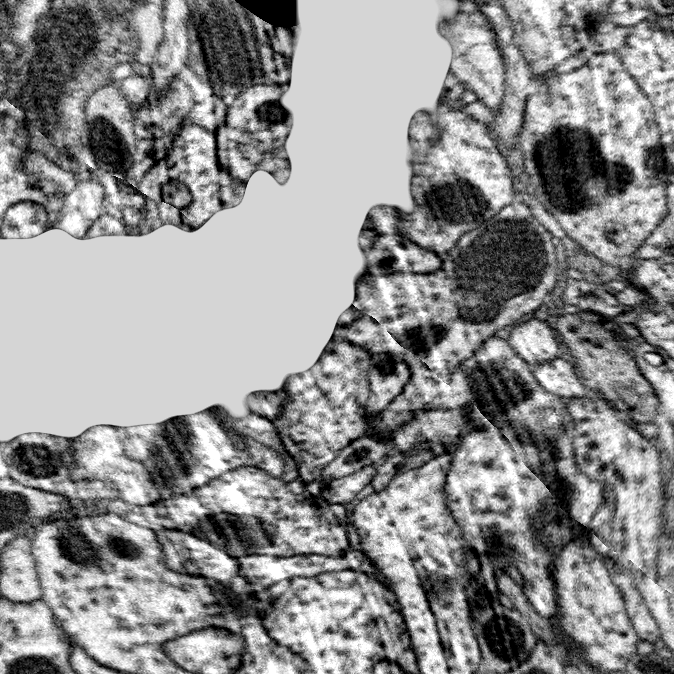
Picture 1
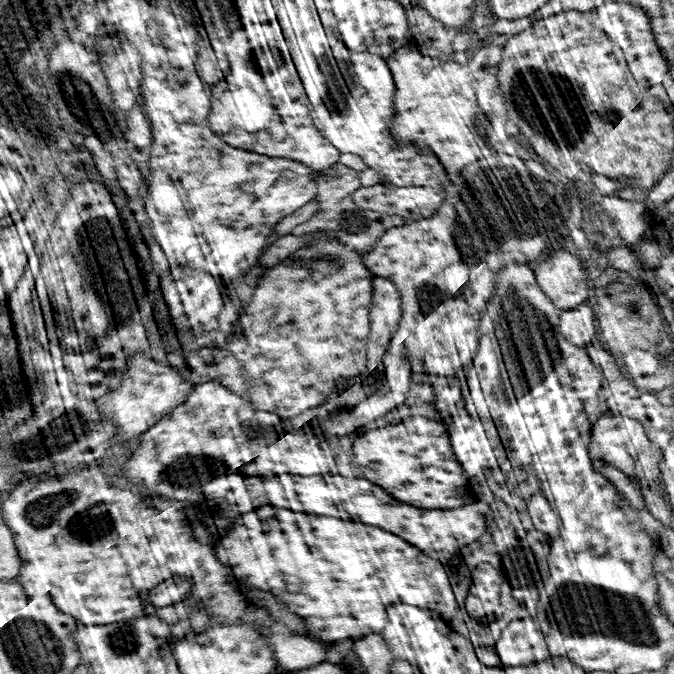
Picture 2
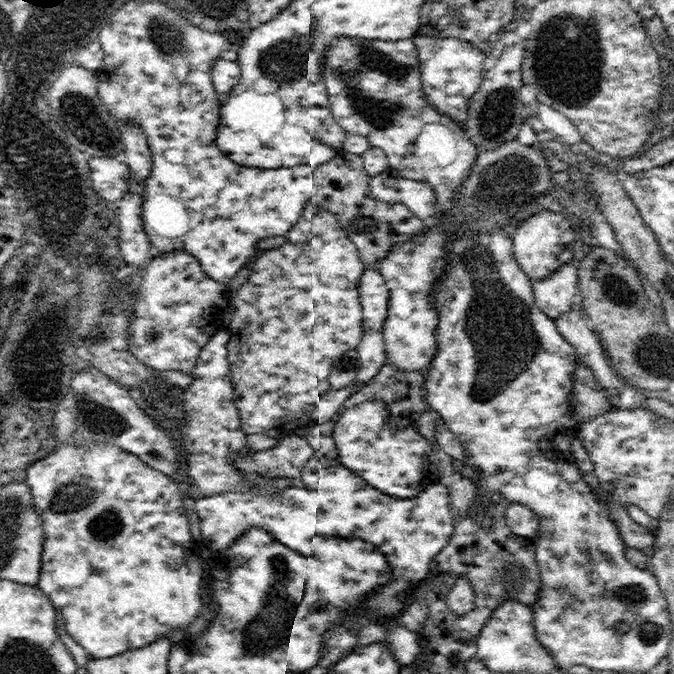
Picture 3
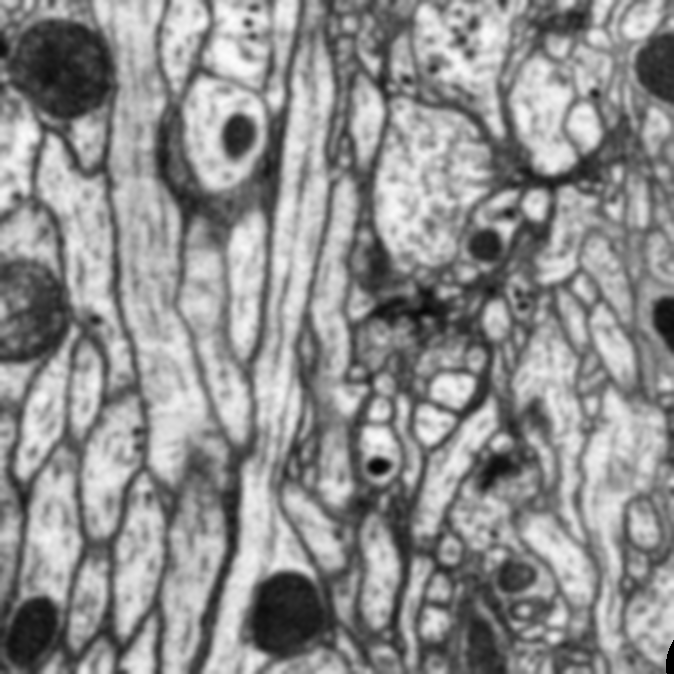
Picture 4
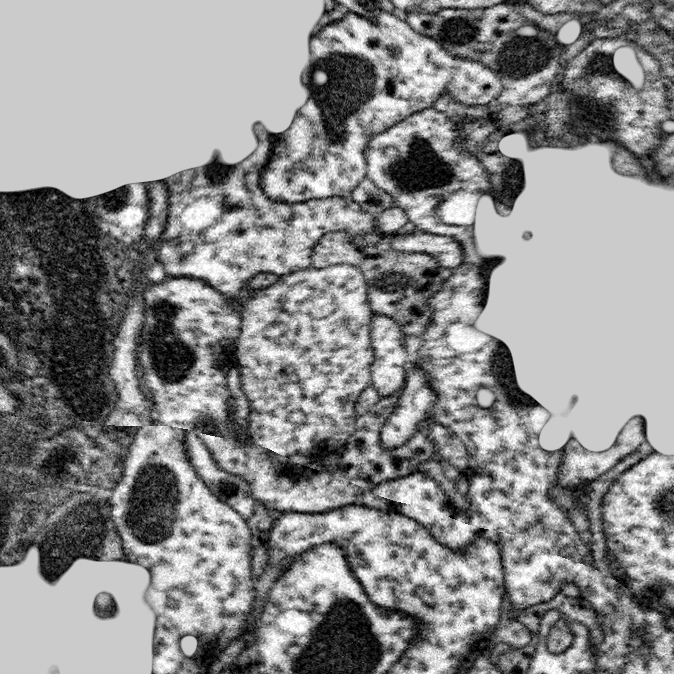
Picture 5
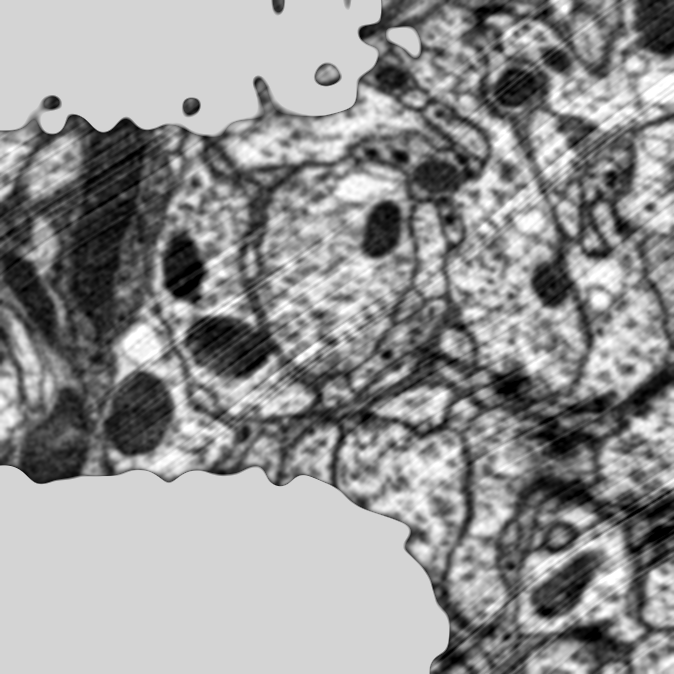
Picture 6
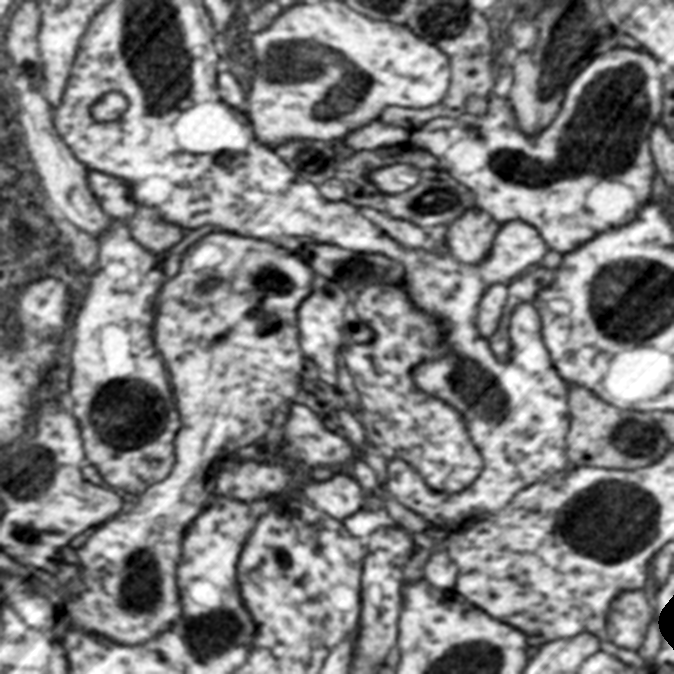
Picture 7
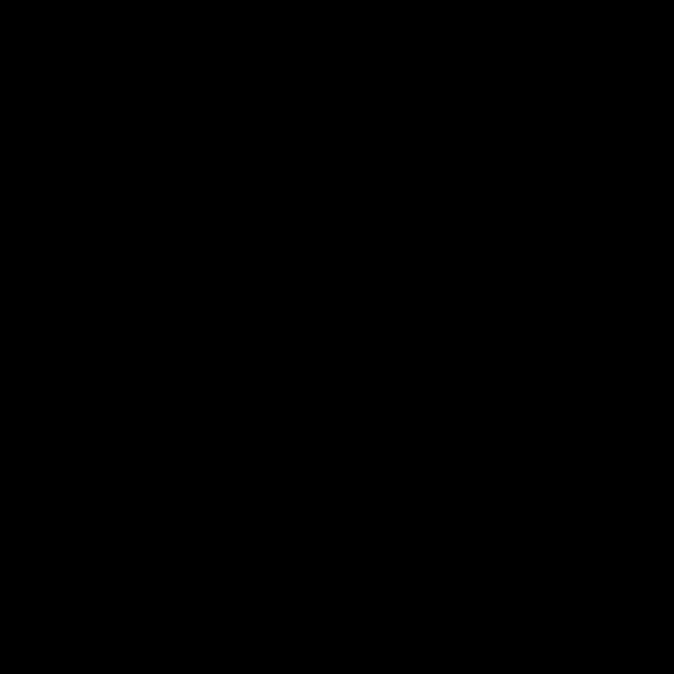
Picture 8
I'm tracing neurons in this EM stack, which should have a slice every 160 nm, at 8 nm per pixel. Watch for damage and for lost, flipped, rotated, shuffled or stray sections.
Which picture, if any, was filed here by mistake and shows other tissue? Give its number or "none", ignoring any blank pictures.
4

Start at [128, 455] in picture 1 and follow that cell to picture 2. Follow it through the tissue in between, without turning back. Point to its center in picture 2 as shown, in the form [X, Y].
[147, 396]

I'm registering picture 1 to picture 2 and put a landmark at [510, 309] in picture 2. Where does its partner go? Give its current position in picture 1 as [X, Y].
[476, 358]

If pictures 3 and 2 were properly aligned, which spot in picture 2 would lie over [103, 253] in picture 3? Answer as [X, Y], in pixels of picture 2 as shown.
[109, 239]

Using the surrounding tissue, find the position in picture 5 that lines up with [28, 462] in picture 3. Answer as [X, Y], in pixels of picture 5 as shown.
[100, 491]

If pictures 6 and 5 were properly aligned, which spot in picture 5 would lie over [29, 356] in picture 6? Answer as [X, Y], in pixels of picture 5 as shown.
[60, 441]

